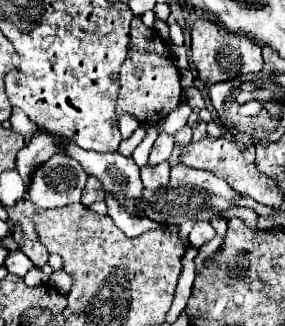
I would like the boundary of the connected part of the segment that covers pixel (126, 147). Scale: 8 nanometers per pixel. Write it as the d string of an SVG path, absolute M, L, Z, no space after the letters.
M141 125L128 139L124 139L120 143L120 149L118 149L118 151L120 151L122 155L132 155L132 151L134 151L142 141L144 135L146 135L146 128Z

